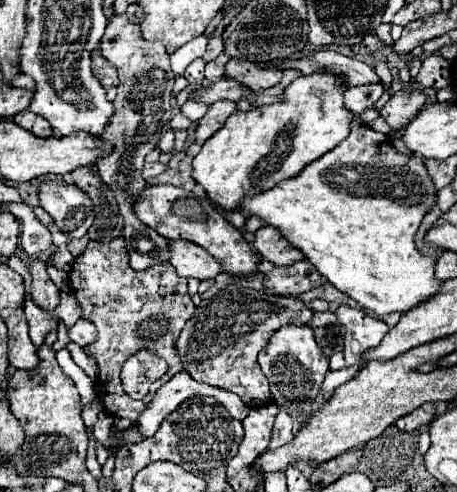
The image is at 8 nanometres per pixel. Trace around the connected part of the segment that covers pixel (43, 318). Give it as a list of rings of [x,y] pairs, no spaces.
[[[31,296],[25,298],[25,316],[27,316],[27,322],[29,322],[29,336],[31,336],[31,342],[39,348],[43,344],[43,338],[49,330],[55,330],[57,328],[57,316],[53,312],[47,312],[47,310],[41,310],[33,300]]]

